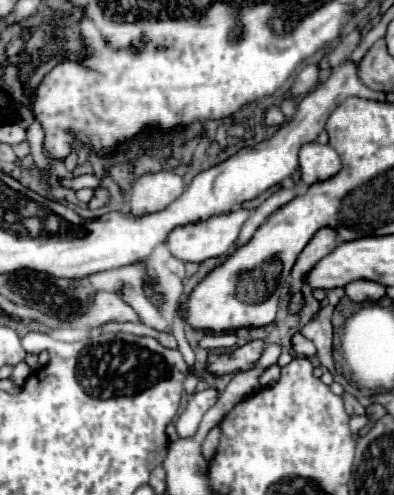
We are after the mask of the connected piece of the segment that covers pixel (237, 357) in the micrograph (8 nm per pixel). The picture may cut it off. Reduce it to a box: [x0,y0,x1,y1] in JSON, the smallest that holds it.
[209,340,265,376]

